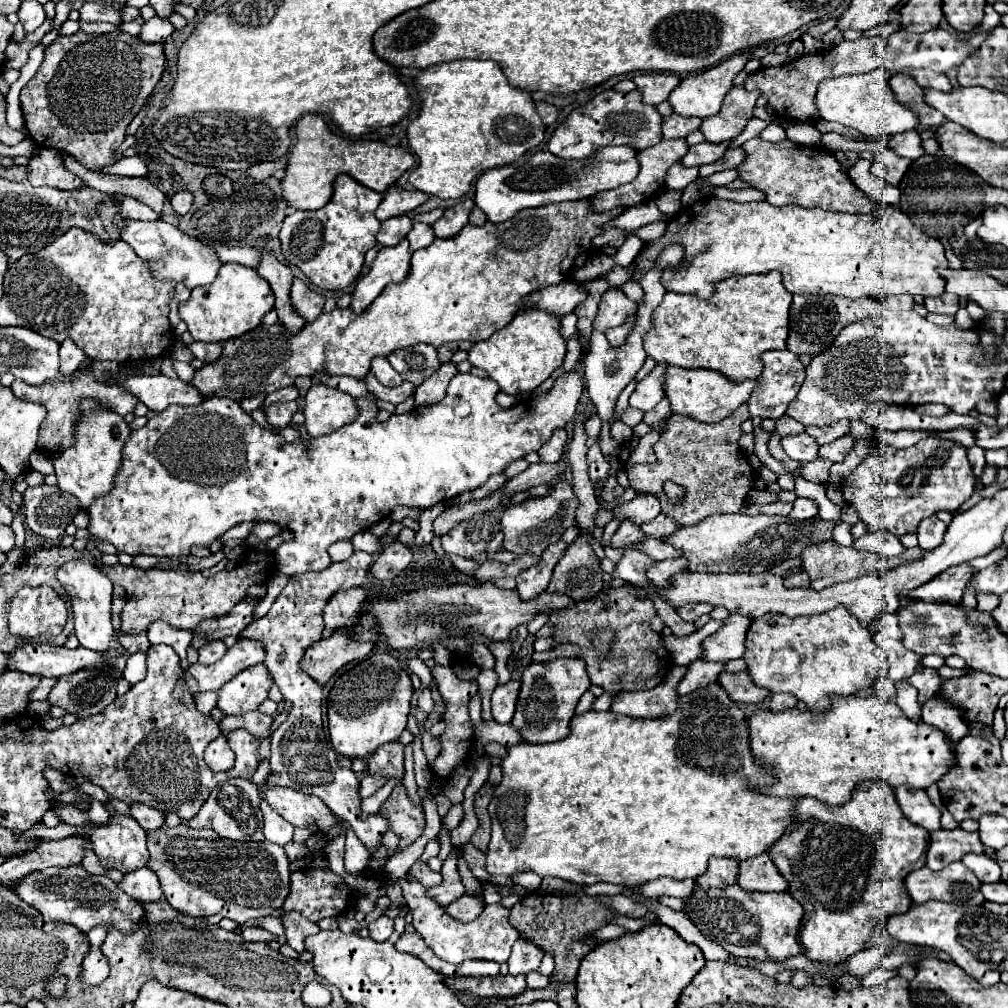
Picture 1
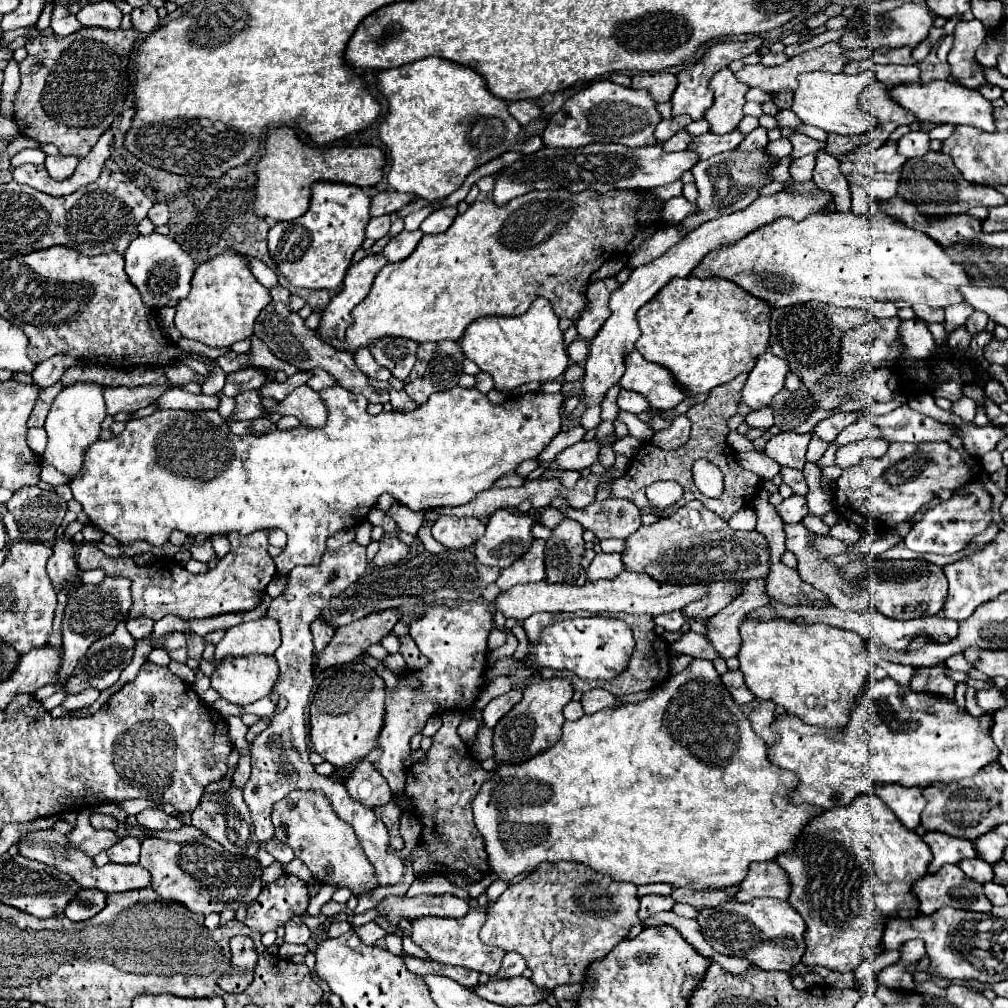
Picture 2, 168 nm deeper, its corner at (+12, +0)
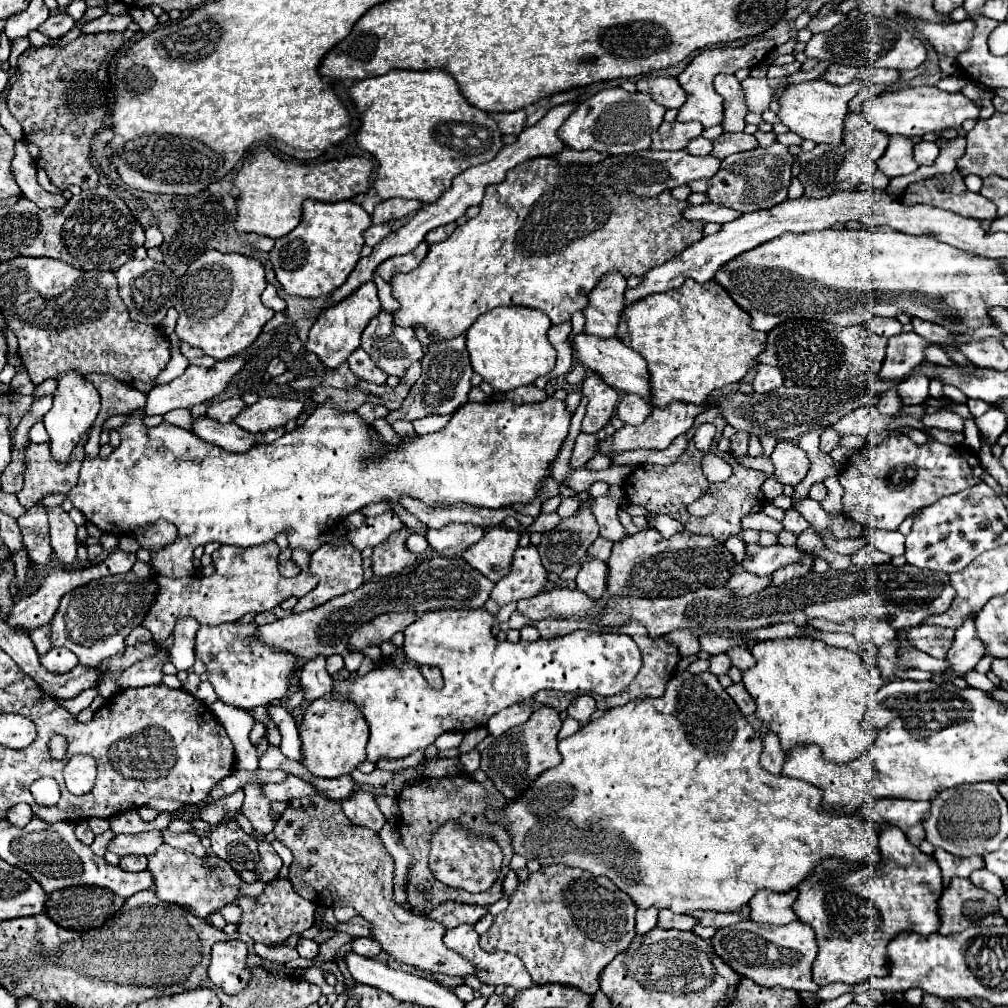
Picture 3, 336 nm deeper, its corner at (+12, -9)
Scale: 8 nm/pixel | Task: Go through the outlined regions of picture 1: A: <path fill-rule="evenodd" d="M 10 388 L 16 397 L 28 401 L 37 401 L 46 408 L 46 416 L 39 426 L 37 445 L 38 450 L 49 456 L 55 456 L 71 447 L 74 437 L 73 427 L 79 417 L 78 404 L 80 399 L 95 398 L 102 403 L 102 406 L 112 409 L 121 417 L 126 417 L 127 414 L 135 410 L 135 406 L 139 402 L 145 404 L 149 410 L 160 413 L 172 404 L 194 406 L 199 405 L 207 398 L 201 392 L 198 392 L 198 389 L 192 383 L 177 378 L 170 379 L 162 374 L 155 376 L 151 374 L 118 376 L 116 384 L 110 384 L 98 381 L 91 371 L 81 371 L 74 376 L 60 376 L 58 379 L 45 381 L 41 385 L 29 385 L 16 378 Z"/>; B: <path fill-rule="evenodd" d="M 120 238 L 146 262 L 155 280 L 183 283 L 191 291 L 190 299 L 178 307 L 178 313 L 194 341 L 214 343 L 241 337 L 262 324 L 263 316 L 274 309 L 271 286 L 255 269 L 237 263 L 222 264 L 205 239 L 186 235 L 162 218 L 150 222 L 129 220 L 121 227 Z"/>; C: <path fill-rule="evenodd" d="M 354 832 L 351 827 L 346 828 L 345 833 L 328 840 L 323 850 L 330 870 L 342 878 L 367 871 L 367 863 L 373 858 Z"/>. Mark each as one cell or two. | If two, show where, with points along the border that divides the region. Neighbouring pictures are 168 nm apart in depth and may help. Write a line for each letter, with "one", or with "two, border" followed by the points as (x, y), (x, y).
A: two, border (115, 384), (131, 392), (139, 401)
B: two, border (222, 264), (216, 272), (216, 276), (210, 282), (195, 286), (190, 290)
C: two, border (345, 832), (343, 865), (347, 873)

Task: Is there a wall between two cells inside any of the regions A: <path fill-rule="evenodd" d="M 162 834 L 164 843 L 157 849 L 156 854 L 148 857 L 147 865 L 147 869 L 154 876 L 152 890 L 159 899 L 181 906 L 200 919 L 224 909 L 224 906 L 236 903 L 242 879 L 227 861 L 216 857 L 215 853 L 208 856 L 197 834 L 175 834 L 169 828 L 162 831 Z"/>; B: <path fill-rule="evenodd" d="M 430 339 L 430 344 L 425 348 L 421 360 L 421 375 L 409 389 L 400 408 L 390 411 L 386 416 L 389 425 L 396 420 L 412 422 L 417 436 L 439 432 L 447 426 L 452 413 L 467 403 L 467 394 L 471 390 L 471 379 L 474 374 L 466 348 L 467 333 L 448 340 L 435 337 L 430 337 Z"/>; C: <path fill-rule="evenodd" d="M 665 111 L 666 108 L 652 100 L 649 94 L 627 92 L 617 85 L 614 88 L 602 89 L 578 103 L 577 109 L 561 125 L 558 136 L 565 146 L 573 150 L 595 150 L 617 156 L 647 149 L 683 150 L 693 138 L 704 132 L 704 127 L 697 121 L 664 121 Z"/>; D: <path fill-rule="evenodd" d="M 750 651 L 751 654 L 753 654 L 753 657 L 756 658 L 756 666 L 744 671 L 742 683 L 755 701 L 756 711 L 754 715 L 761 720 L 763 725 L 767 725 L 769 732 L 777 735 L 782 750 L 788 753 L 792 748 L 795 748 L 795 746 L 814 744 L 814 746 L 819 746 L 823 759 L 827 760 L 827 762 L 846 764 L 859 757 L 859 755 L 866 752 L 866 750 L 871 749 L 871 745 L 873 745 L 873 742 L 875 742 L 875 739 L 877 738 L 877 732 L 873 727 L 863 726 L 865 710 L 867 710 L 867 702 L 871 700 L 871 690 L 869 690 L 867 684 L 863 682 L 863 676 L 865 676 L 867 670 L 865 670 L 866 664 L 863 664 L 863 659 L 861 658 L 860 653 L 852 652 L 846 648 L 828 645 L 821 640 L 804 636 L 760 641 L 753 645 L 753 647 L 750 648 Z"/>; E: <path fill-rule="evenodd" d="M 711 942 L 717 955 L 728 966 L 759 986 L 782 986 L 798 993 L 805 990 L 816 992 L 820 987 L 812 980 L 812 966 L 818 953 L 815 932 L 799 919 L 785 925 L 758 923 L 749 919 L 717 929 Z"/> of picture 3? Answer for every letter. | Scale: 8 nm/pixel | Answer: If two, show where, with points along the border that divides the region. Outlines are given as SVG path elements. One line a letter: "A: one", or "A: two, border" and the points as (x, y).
A: two, border (164, 843), (166, 842), (172, 847), (189, 851), (198, 856), (207, 856)
B: two, border (451, 415), (431, 414), (424, 418), (418, 418), (412, 423)
C: two, border (664, 121), (651, 134), (650, 148)
D: one
E: one

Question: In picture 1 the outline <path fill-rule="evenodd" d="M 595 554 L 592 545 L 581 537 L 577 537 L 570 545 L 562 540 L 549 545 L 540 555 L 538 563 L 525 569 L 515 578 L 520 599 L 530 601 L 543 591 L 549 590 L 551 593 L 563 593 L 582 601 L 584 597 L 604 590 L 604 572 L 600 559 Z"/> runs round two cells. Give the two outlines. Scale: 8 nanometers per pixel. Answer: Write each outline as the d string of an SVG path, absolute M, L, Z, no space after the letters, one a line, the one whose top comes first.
M577 537L555 565L547 590L580 601L604 590L604 572L595 554L588 541Z
M562 540L549 545L540 555L538 563L517 575L516 591L519 592L520 599L530 601L547 590L554 567L565 554L567 546L567 543Z

